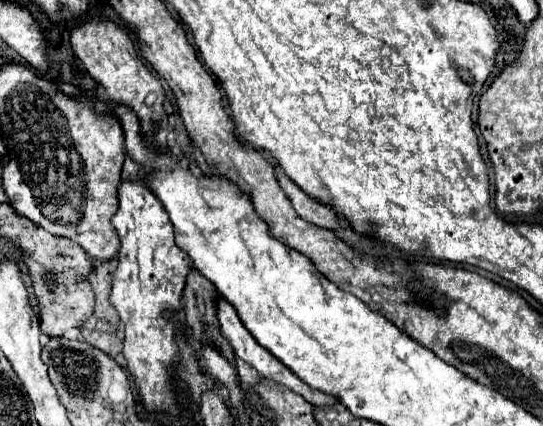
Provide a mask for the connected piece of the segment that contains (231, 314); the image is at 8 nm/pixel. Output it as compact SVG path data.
M220 298L218 300L218 322L220 322L220 328L222 328L222 334L228 338L228 342L232 344L232 348L234 348L234 352L236 352L236 356L238 358L242 358L244 362L248 362L250 366L254 366L264 378L268 378L268 380L272 380L272 382L278 382L278 384L284 384L286 388L290 388L290 390L294 390L296 394L300 394L302 398L306 398L310 404L314 404L314 406L334 406L338 400L334 398L334 396L326 396L326 394L322 394L322 392L318 392L318 390L312 390L312 388L308 388L308 384L306 382L302 382L290 368L286 368L274 354L270 354L266 348L262 348L254 338L252 338L252 334L246 330L246 326L240 322L240 318L238 318L238 314L236 314L236 310L224 300L224 298Z

